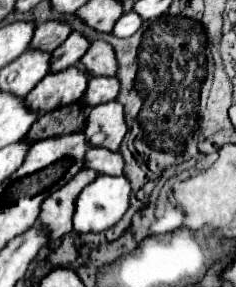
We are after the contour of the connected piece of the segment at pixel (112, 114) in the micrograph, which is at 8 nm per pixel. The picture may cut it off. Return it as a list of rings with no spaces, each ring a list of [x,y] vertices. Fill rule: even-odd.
[[[109,101],[97,105],[95,109],[89,109],[87,129],[83,129],[83,133],[87,135],[87,139],[91,139],[95,133],[105,133],[105,141],[101,143],[101,147],[107,147],[109,151],[117,151],[127,133],[123,107],[117,101]]]

